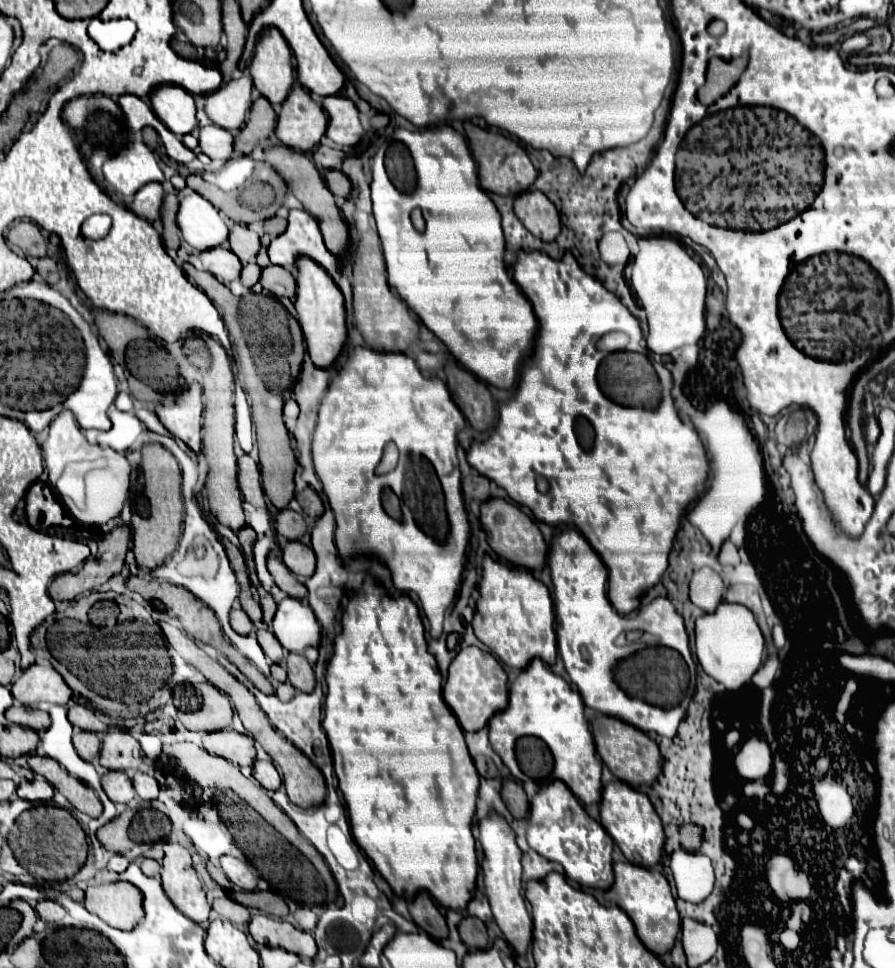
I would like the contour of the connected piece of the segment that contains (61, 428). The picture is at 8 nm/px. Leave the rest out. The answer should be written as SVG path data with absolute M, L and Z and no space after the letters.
M61 411L51 423L47 439L41 443L45 469L49 473L51 487L59 479L63 467L71 461L93 461L103 455L99 445L91 445L79 429L71 411Z

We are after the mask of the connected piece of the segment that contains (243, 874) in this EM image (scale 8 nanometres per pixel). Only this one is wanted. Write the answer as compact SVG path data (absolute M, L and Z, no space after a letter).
M223 855L220 857L220 865L223 868L227 878L238 890L253 891L256 886L257 874L254 874L254 867L236 857Z

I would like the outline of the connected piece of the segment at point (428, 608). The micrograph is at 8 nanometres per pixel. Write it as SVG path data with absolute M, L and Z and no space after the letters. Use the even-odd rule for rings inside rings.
M355 347L321 401L319 423L313 437L315 471L335 511L335 545L341 561L347 563L357 553L371 553L381 559L391 571L395 589L413 591L419 597L421 609L431 623L431 637L435 639L439 639L443 631L447 609L457 601L455 585L451 583L455 583L459 575L461 589L471 537L455 453L457 435L463 429L465 417L453 403L443 381L423 377L415 361L407 355ZM389 441L393 441L401 453L399 467L377 477L375 467ZM413 459L423 465L419 465L421 471L411 469L413 475L421 473L421 477L411 477L411 481L439 481L445 493L445 497L441 493L441 499L425 499L425 503L415 505L417 525L409 511L405 511L403 521L395 521L381 507L383 487L389 487L397 495L399 485L405 485L407 463Z

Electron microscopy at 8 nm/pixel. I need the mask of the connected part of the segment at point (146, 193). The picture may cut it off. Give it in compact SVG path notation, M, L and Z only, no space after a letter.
M149 183L143 189L139 189L132 195L132 203L129 204L129 211L133 211L137 217L149 221L149 225L163 226L161 223L161 205L163 205L163 183Z

